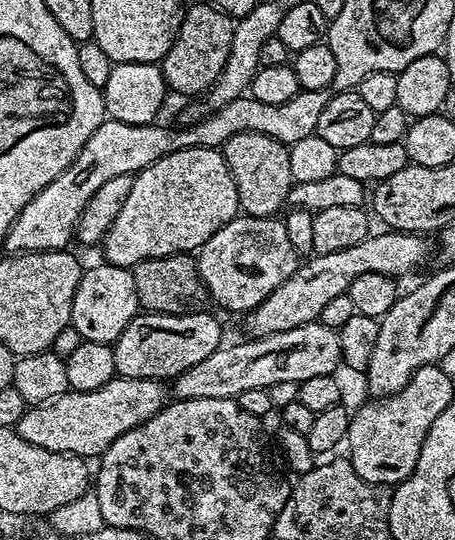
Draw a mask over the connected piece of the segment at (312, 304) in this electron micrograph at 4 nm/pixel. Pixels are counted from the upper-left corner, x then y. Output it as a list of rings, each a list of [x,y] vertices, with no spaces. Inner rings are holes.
[[[393,231],[385,233],[389,235],[370,234],[369,238],[359,241],[359,245],[351,245],[351,249],[339,249],[339,253],[323,253],[322,255],[313,255],[308,261],[302,262],[295,273],[291,273],[291,277],[287,277],[287,281],[283,281],[283,285],[279,285],[279,289],[275,289],[269,296],[261,302],[258,307],[254,307],[252,311],[244,316],[245,327],[249,330],[248,334],[252,338],[267,337],[271,333],[283,333],[287,329],[295,329],[299,325],[307,325],[308,323],[316,323],[321,318],[323,309],[326,305],[340,295],[348,292],[351,281],[355,281],[355,277],[359,277],[362,273],[383,273],[384,275],[392,275],[394,277],[402,277],[408,271],[413,271],[425,258],[429,255],[429,247],[424,243],[422,236],[417,233],[406,233],[404,231]]]

